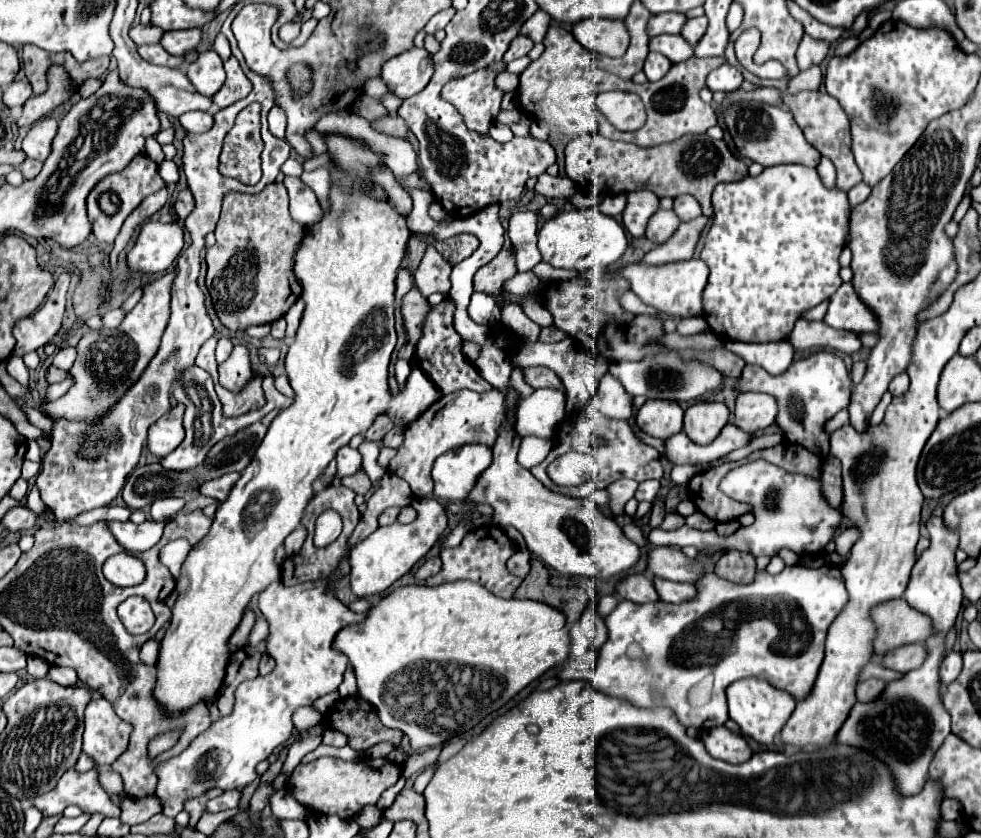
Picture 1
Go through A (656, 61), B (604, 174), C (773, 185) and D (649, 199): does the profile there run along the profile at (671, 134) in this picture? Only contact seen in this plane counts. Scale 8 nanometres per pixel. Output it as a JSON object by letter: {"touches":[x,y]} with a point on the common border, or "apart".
{"A":{"touches":[662,77]},"B":{"touches":[649,146]},"C":"apart","D":"apart"}

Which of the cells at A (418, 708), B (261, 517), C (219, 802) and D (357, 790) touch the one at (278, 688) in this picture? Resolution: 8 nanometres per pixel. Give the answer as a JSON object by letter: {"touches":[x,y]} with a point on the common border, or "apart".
{"A":{"touches":[336,635]},"B":{"touches":[267,586]},"C":{"touches":[229,789]},"D":"apart"}

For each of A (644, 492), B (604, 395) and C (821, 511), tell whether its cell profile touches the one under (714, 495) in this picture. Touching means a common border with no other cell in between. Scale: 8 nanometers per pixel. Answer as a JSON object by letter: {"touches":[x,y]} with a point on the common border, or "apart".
{"A":"apart","B":"apart","C":{"touches":[730,496]}}

